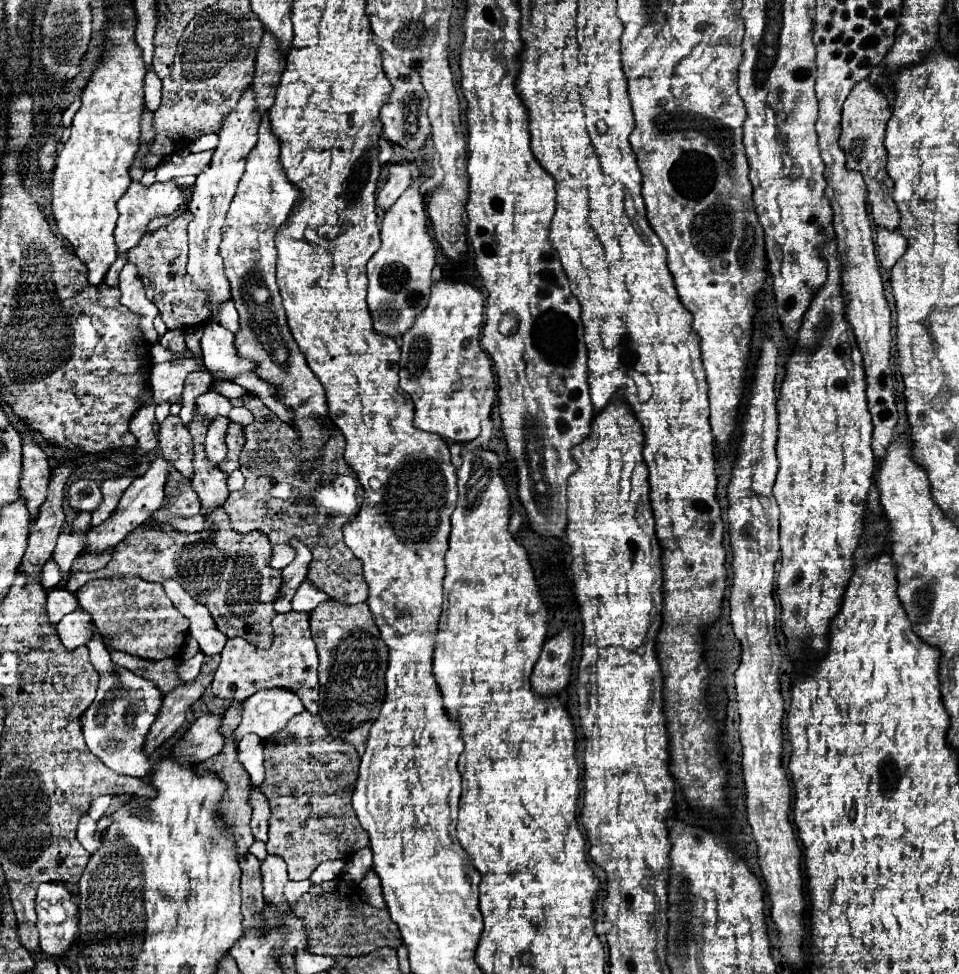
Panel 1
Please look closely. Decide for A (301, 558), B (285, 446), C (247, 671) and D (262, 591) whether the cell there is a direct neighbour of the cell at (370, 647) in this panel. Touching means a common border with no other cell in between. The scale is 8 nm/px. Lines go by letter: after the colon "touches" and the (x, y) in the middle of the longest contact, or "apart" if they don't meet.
A: apart
B: touches (344, 603)
C: touches (318, 662)
D: apart

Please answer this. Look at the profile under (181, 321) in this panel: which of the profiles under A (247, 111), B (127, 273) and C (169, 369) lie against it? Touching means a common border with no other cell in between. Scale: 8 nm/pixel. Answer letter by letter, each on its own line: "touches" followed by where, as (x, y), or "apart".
A: touches (187, 270)
B: touches (146, 295)
C: apart

